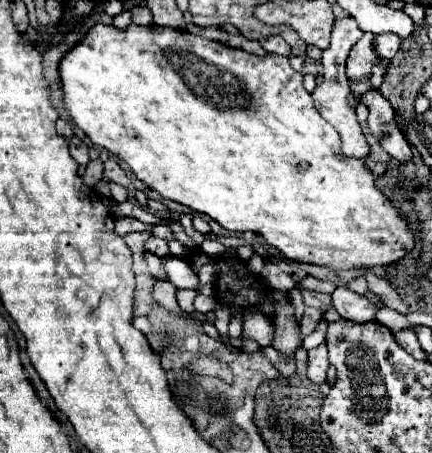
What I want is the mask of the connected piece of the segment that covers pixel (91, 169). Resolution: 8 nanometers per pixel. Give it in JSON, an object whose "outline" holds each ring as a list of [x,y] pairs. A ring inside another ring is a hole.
{"outline":[[[91,160],[91,162],[87,164],[87,170],[85,170],[85,176],[83,176],[83,182],[85,182],[87,186],[93,188],[101,178],[103,178],[103,162],[101,162],[101,160]]]}

